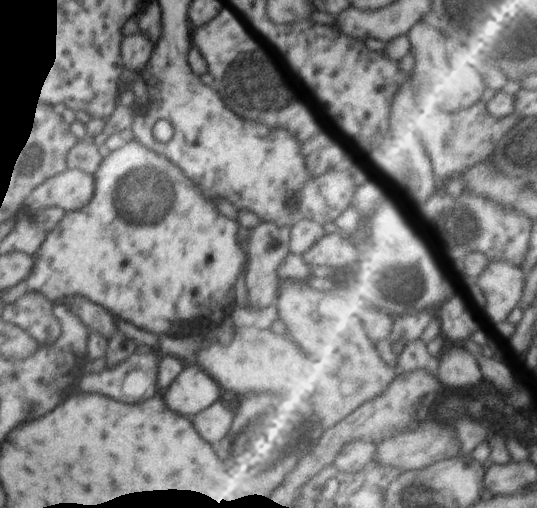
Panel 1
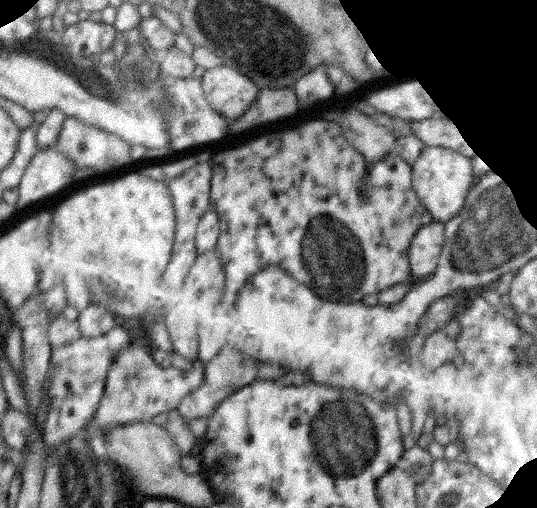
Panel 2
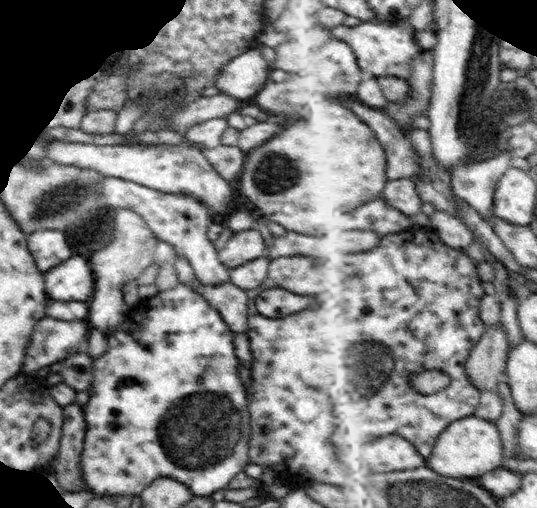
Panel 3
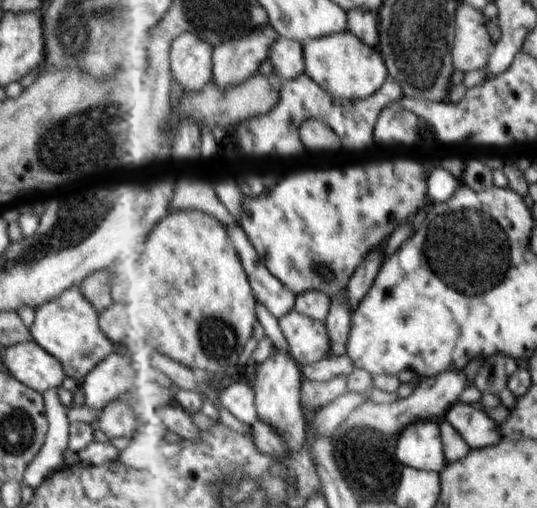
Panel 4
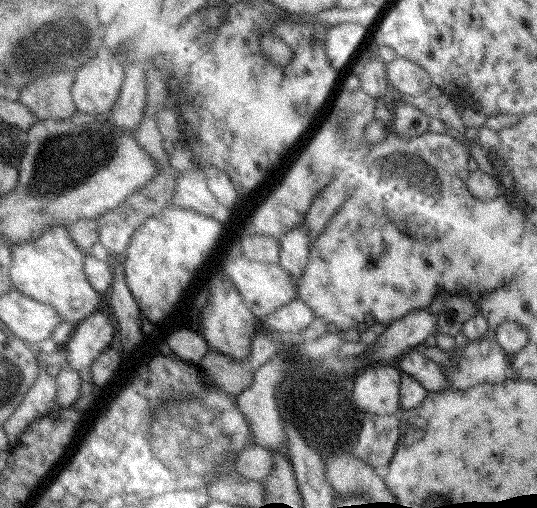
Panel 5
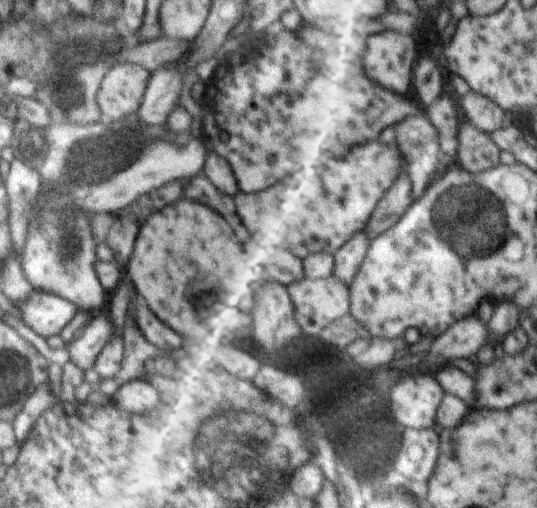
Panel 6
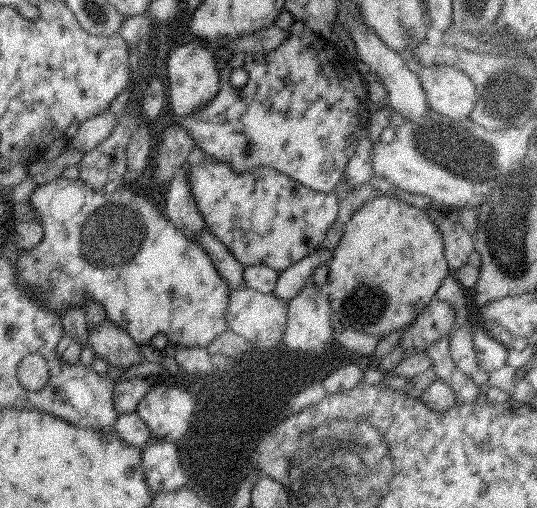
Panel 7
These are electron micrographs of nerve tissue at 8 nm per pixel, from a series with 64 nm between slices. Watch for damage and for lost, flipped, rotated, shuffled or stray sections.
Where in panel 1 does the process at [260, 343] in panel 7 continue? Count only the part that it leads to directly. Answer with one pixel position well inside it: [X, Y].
[332, 251]

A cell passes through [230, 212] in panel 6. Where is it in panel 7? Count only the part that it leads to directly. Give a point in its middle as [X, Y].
[352, 201]

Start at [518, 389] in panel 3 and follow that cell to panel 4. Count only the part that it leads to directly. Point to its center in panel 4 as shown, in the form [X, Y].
[238, 59]

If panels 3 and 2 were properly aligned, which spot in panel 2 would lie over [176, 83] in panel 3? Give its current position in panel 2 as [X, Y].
[1, 340]

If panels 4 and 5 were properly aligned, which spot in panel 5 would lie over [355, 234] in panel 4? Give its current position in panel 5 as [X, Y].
[305, 184]

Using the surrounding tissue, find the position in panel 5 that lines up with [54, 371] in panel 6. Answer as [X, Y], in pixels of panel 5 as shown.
[46, 375]

